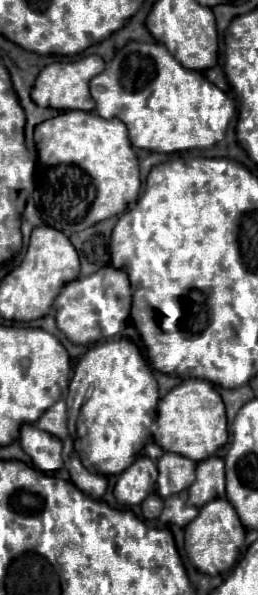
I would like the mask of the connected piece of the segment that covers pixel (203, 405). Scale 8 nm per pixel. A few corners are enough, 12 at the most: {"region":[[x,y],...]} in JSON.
{"region":[[184,379],[151,426],[165,450],[195,462],[229,438],[207,380]]}

